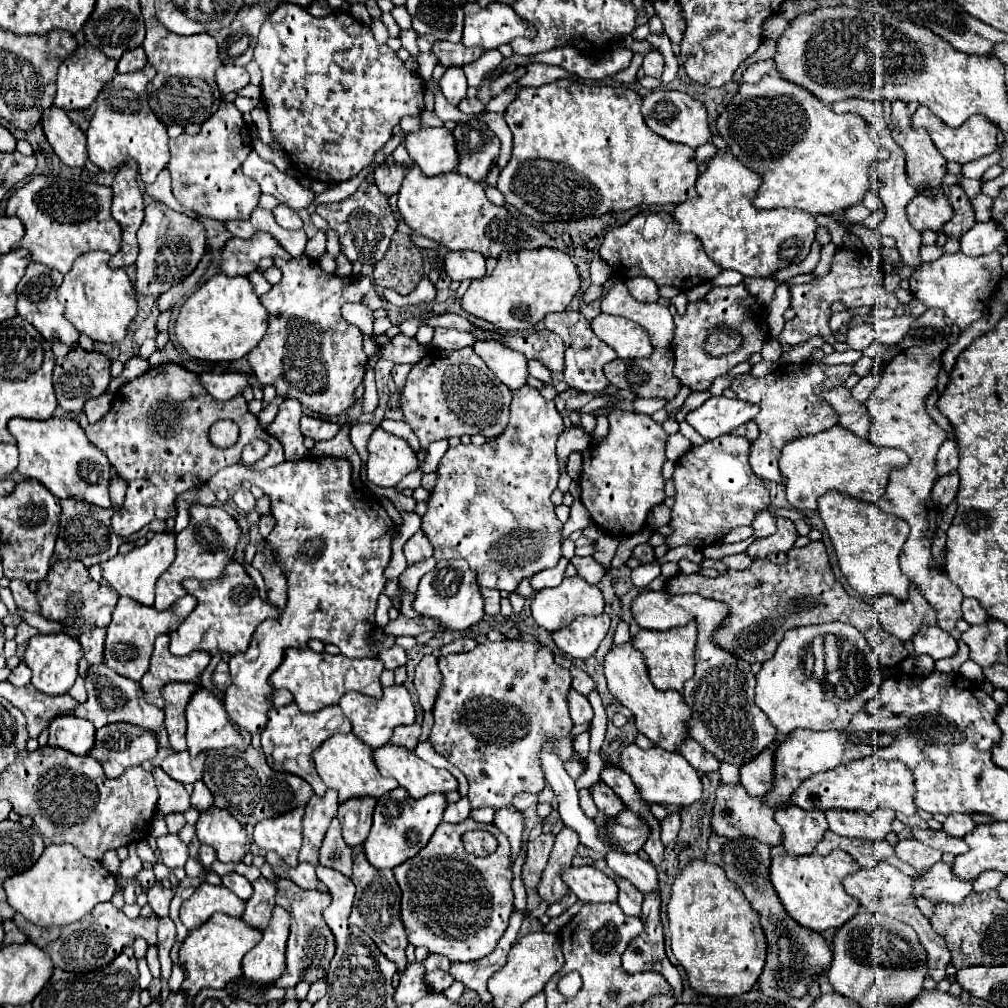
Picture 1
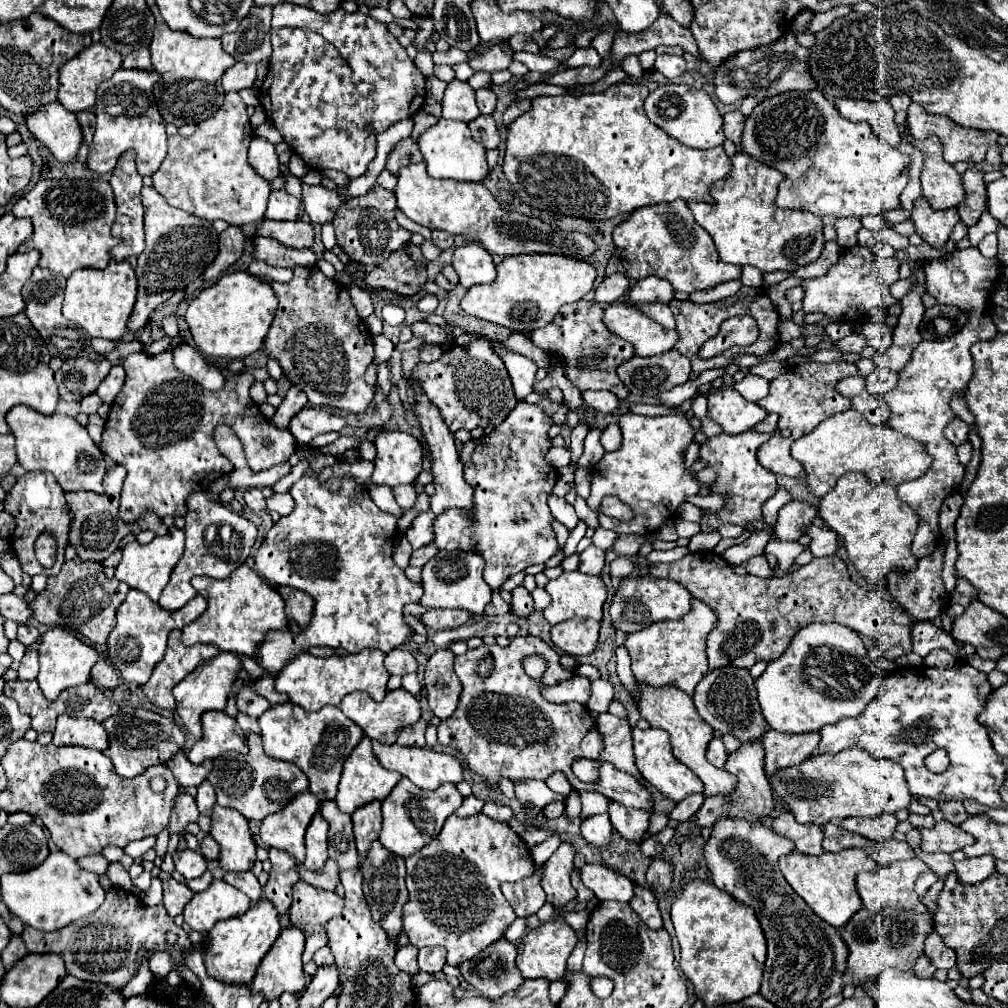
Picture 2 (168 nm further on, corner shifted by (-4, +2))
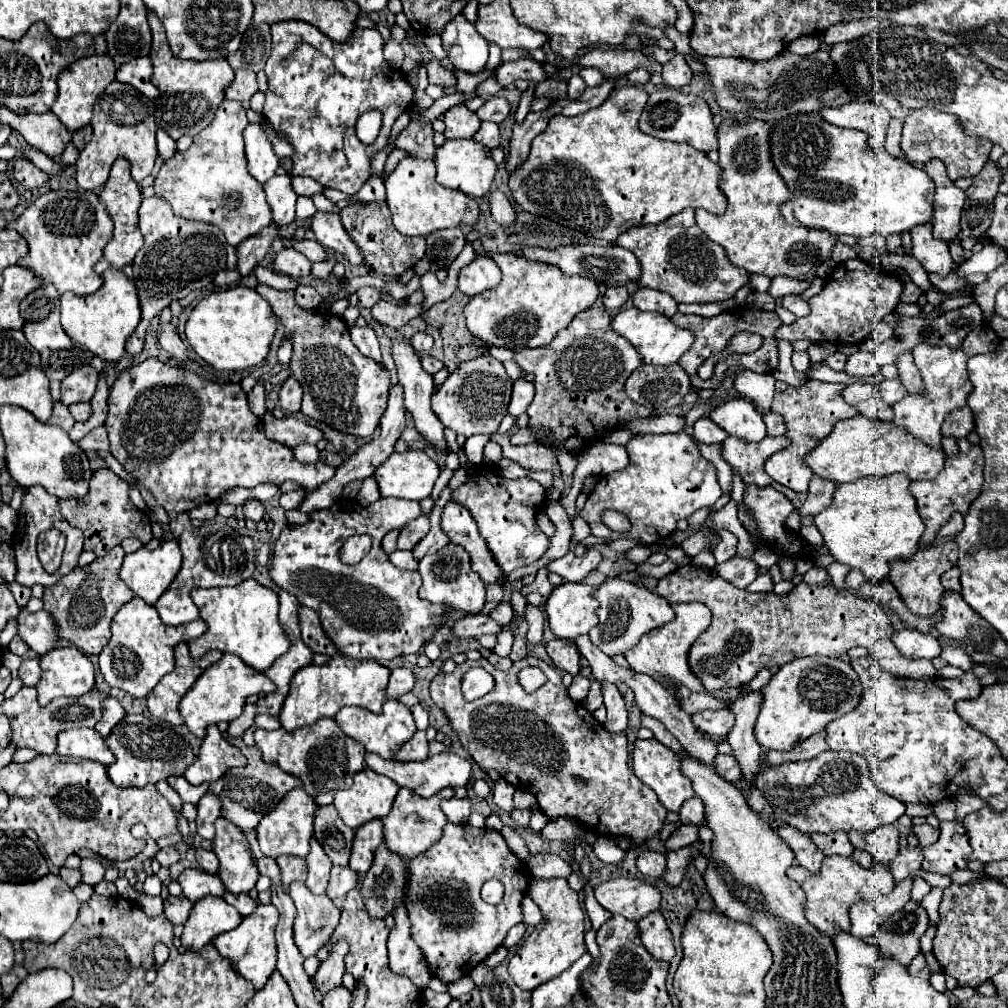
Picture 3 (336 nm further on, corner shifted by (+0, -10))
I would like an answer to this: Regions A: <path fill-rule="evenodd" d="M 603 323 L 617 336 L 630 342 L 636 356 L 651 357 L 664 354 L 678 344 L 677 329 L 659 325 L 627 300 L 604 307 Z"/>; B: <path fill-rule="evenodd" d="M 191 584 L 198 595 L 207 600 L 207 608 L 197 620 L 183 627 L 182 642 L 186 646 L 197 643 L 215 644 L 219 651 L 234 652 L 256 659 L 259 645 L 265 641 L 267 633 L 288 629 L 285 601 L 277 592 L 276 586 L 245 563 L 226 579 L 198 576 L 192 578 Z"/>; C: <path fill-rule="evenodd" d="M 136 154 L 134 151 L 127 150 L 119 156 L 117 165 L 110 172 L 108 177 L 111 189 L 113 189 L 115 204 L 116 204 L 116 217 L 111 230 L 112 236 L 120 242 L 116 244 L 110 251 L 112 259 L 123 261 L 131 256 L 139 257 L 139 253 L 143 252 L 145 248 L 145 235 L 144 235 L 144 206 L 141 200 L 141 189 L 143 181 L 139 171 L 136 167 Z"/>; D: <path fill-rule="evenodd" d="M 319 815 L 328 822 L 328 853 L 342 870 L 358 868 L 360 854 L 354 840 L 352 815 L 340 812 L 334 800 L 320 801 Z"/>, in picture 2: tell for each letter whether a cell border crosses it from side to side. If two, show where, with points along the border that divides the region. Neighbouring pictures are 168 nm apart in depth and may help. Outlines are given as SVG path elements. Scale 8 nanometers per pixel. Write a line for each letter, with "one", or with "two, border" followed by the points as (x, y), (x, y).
A: one
B: one
C: one
D: one

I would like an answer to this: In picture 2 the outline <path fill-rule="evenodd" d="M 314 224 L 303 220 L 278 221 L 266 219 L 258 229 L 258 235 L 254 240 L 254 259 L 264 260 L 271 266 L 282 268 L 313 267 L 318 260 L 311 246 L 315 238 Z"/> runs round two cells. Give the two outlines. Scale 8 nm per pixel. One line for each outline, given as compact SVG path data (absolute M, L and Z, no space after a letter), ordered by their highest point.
M266 219L258 229L258 235L275 238L275 241L291 248L311 248L315 238L314 224L303 220L278 221Z
M260 236L254 240L254 259L264 260L271 266L282 268L313 267L318 260L311 248L291 248L275 238Z

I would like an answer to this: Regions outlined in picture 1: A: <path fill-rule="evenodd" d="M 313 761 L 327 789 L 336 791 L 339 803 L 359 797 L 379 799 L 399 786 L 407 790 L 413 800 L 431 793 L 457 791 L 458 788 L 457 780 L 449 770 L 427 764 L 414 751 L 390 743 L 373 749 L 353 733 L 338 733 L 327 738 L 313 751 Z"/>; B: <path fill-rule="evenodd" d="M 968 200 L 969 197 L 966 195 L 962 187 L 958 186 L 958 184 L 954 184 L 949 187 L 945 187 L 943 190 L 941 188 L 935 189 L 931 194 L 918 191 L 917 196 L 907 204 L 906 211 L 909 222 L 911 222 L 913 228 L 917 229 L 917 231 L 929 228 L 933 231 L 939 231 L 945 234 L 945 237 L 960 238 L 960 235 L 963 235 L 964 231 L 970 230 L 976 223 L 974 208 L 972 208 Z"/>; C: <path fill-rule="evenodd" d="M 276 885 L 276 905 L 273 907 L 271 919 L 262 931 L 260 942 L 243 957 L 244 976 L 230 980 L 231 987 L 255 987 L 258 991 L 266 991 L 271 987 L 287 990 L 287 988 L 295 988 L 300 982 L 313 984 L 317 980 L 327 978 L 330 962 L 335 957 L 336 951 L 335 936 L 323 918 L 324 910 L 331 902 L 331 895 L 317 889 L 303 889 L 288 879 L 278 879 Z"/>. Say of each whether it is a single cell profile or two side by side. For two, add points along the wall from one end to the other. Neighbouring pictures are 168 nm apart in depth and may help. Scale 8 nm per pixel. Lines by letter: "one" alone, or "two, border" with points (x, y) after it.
A: two, border (374, 749), (372, 757), (378, 771), (383, 776), (393, 778), (399, 785)
B: two, border (943, 190), (943, 194), (951, 208), (951, 214), (941, 227), (941, 231)
C: two, border (275, 905), (282, 907), (289, 915), (283, 970), (266, 984), (253, 982), (243, 976)

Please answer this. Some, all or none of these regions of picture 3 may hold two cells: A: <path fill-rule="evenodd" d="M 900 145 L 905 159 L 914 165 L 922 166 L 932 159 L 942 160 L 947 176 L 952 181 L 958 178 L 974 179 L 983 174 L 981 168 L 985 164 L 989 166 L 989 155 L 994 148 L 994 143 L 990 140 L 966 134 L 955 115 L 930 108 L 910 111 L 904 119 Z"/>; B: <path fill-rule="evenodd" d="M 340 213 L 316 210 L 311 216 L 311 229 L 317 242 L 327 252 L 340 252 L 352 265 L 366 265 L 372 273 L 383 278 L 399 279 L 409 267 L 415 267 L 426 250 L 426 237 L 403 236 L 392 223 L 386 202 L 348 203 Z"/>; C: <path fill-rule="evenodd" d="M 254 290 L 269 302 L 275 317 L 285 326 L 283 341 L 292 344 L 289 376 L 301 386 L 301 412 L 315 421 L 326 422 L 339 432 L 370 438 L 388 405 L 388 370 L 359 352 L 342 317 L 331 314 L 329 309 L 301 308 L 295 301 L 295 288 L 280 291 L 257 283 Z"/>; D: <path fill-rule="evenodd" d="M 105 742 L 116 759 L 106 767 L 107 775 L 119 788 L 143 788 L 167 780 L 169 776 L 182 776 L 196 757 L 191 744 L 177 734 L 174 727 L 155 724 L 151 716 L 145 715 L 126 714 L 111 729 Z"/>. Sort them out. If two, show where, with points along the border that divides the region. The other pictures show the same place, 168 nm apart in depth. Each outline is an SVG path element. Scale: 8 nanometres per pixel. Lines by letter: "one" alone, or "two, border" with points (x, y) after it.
A: one
B: two, border (340, 213), (339, 217), (342, 227), (358, 247), (366, 264)
C: one
D: one

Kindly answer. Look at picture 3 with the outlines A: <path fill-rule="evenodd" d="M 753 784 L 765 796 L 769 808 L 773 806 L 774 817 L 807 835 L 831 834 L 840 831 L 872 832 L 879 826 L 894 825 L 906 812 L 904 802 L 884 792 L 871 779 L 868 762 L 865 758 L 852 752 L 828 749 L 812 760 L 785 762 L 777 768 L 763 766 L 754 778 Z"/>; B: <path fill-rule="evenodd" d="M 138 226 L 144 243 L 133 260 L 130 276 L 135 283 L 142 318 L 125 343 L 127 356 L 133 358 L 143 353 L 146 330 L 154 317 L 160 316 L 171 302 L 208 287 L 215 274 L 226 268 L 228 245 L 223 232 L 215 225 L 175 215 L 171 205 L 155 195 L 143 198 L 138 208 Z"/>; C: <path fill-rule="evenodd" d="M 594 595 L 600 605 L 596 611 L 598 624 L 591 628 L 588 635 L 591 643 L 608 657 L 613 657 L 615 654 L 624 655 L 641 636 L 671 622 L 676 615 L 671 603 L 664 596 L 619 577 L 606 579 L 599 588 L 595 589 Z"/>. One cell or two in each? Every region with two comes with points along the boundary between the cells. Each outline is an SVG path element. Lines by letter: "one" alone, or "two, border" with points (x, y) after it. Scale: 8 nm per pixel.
A: one
B: one
C: one

